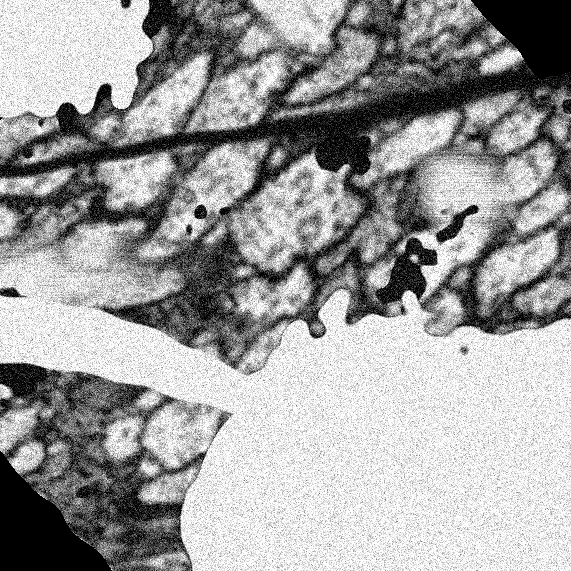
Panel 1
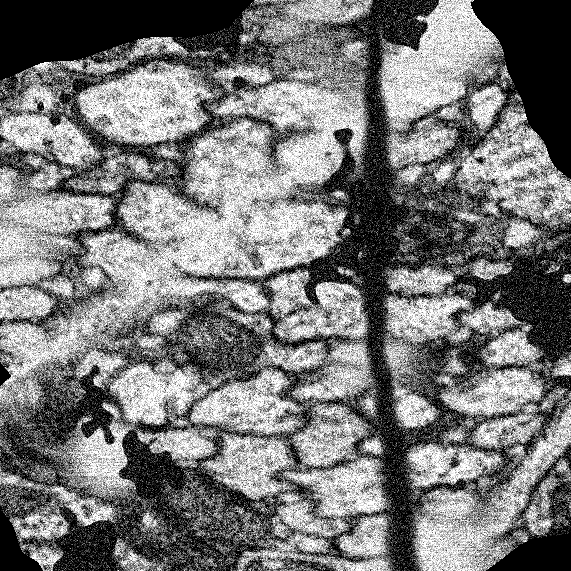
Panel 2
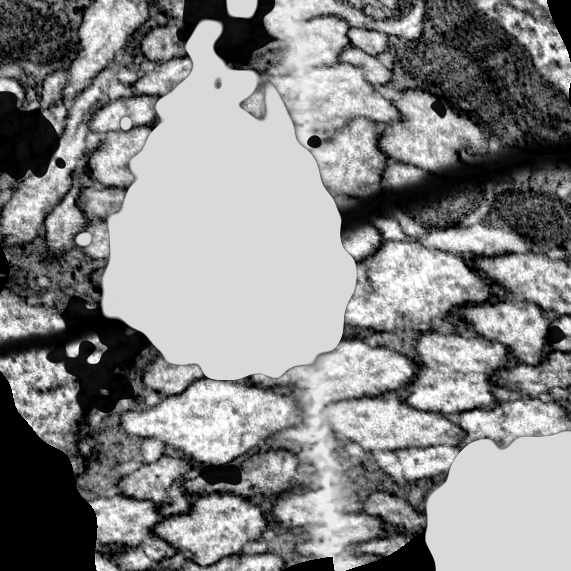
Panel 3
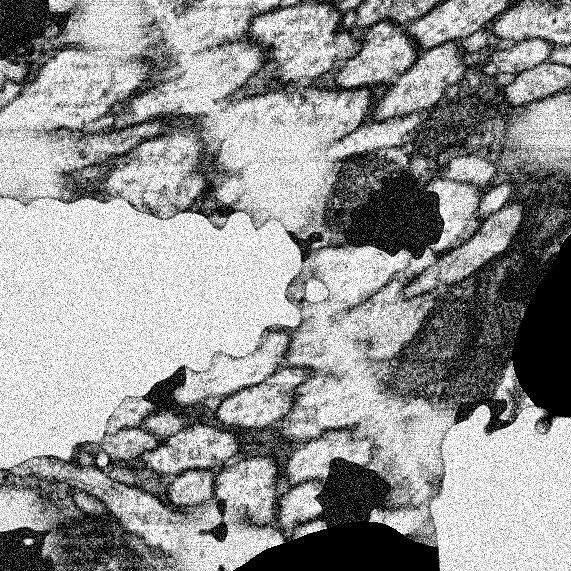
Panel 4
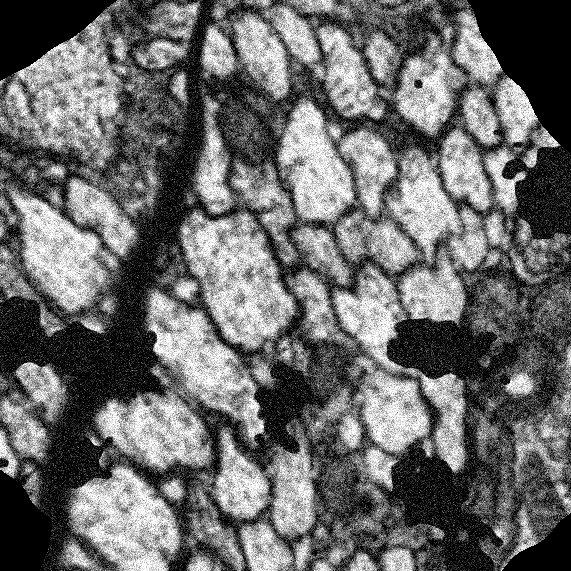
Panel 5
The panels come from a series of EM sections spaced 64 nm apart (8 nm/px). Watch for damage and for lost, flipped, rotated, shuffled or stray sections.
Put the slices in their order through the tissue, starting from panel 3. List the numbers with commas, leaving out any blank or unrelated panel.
3, 4, 2, 5, 1

